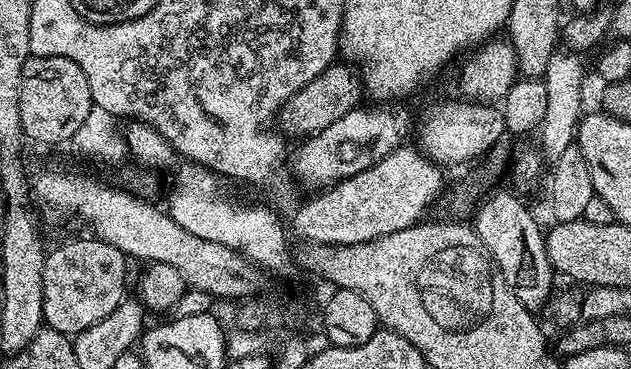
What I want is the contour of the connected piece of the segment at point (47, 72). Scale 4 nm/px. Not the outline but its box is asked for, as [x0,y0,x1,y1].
[18,55,94,145]

